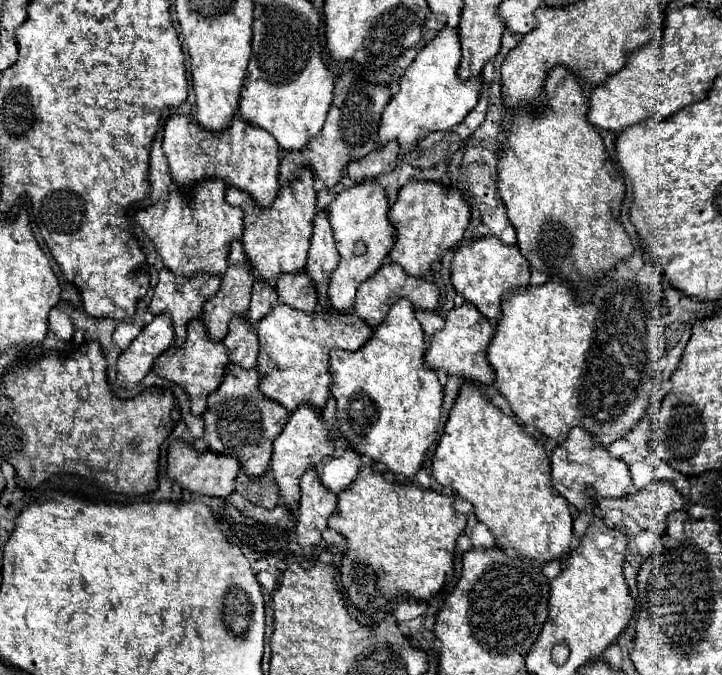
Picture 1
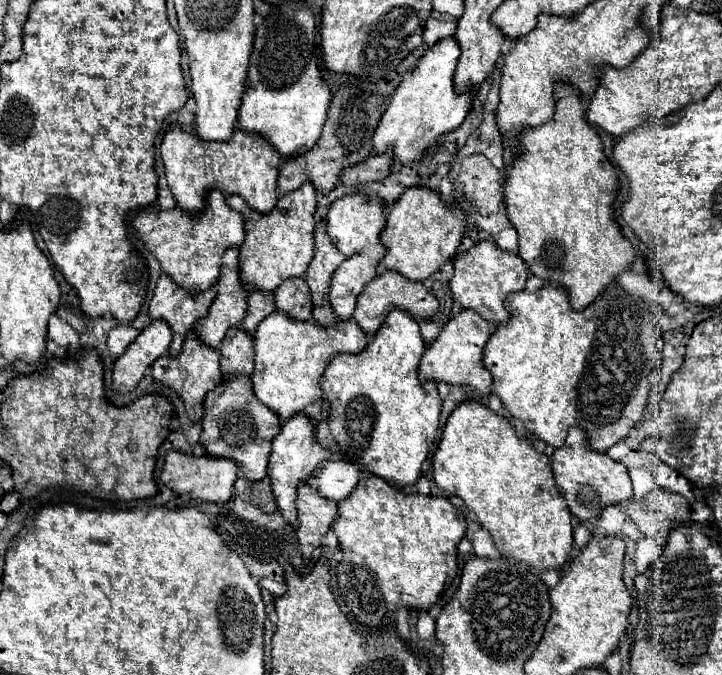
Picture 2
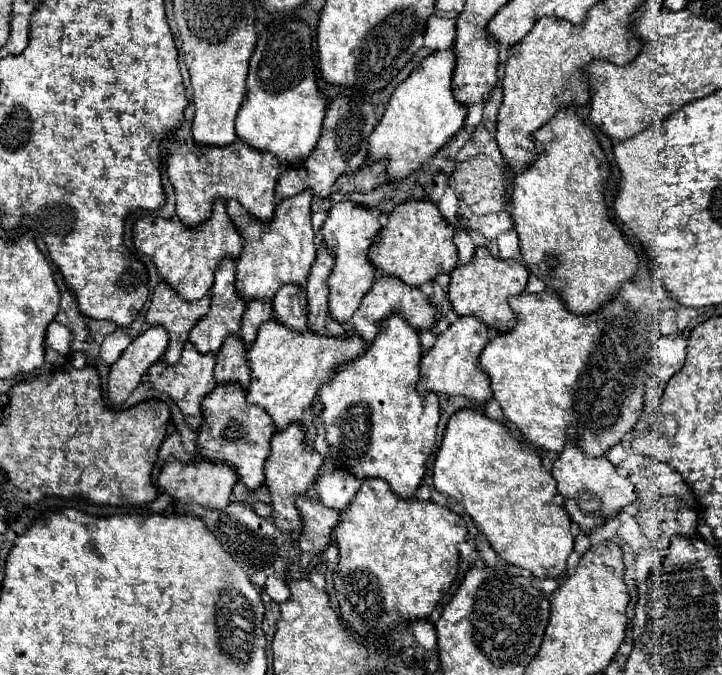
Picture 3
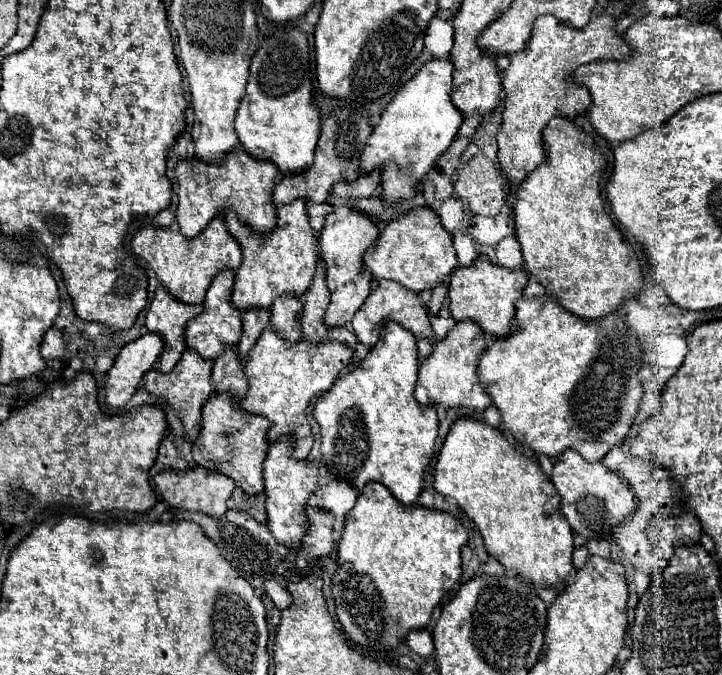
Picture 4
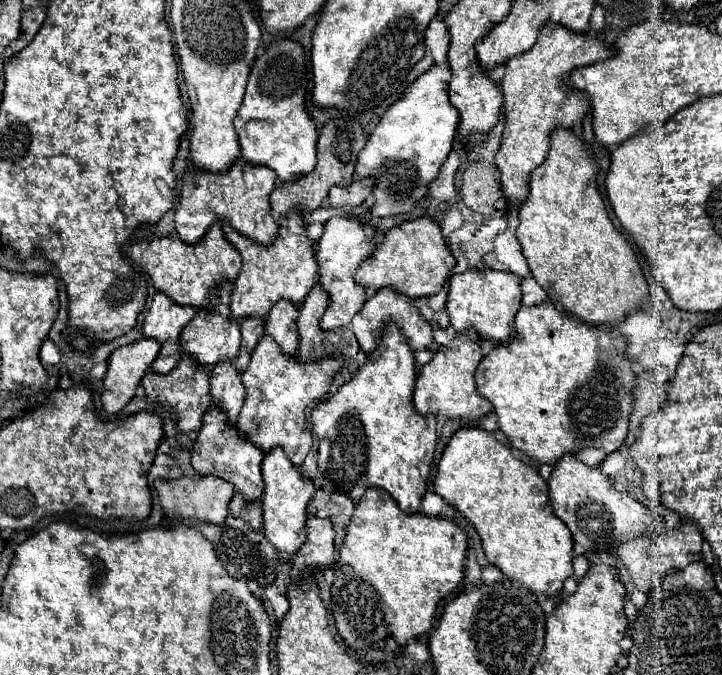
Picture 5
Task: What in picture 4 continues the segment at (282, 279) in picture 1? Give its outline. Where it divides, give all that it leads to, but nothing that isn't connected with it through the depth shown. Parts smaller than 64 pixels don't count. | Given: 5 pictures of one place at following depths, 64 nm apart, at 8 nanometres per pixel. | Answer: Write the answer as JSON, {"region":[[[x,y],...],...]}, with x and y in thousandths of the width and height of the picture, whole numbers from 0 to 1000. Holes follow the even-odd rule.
{"region":[[[391,436],[388,441],[382,441],[374,456],[377,489],[391,495],[402,507],[413,507],[418,501],[418,486],[416,486],[418,456],[421,456],[421,444],[410,441],[407,436]]]}

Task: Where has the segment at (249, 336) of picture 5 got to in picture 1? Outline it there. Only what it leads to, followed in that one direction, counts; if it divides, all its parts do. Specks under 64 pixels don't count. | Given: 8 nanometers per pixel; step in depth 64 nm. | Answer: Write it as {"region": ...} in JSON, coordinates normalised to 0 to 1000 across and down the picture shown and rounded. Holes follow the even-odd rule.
{"region":[[[355,415],[352,418],[352,427],[349,427],[349,447],[346,447],[346,456],[343,456],[343,465],[341,465],[341,474],[346,480],[355,480],[357,474],[363,474],[374,459],[377,453],[385,447],[385,433],[382,433],[382,424],[377,418],[366,418],[366,415]]]}

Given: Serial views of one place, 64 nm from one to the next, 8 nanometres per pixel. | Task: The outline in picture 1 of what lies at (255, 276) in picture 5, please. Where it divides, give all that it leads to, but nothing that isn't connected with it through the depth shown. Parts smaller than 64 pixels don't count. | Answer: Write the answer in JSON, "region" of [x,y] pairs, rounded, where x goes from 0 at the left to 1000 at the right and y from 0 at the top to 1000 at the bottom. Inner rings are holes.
{"region":[[[416,249],[404,273],[388,279],[380,299],[368,308],[355,302],[343,284],[327,276],[313,279],[313,299],[335,308],[338,314],[335,364],[357,412],[368,418],[382,418],[388,406],[404,406],[421,400],[432,350],[432,326],[438,317],[435,258],[429,255],[429,249]]]}

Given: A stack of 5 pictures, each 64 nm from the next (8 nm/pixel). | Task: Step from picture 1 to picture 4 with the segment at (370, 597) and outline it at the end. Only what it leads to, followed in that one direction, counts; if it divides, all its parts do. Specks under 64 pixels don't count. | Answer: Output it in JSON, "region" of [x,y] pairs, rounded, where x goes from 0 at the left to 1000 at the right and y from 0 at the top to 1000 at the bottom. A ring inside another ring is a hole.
{"region":[[[512,714],[499,729],[490,753],[482,759],[468,803],[468,841],[460,853],[460,880],[465,892],[465,913],[474,933],[490,954],[512,969],[532,969],[548,960],[568,933],[590,930],[601,898],[637,859],[637,818],[648,803],[645,782],[620,759],[573,747],[562,753],[543,729],[526,717]]]}

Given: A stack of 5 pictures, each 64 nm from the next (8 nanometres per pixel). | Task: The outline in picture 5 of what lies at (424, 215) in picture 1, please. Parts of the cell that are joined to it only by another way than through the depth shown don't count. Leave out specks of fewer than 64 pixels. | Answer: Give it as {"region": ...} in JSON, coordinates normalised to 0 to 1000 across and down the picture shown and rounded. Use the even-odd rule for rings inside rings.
{"region":[[[582,320],[540,338],[532,350],[532,359],[518,370],[518,376],[496,394],[493,415],[512,433],[521,433],[532,424],[543,424],[554,436],[562,436],[576,444],[584,439],[607,436],[618,412],[623,409],[629,391],[632,385],[623,373],[620,359],[612,350],[609,332],[593,320]]]}

